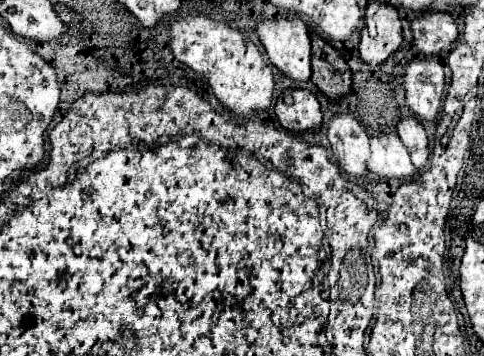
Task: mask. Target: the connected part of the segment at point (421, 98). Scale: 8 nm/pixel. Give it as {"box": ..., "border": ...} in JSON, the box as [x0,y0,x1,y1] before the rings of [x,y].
{"box":[404,57,444,121],"border":[[[424,57],[408,63],[404,73],[406,103],[414,115],[426,121],[438,117],[444,93],[444,67],[438,59]]]}

